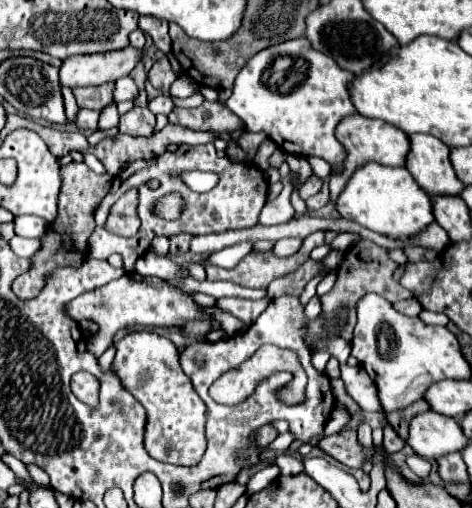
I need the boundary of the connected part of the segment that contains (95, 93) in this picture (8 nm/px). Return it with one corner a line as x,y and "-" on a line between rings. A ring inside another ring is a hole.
100,84
100,86
90,86
90,88
76,88
74,96
78,100
78,106
92,108
92,110
102,110
112,102
112,84

